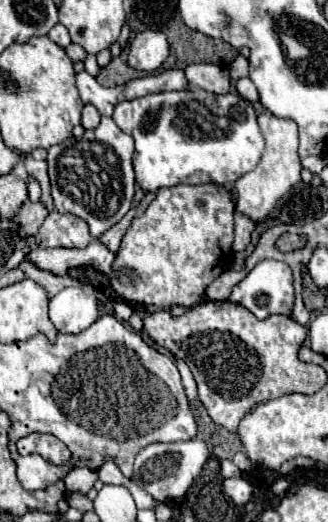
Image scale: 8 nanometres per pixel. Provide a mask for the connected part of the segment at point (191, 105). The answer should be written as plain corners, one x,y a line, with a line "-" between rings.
183,89
183,91
161,91
149,93
139,99
119,101
113,111
115,123
135,139
133,169
135,181
143,191
159,191
161,187
175,185
233,185
241,175
251,171
263,153
263,135
257,125
255,107
237,93
215,95
205,89

